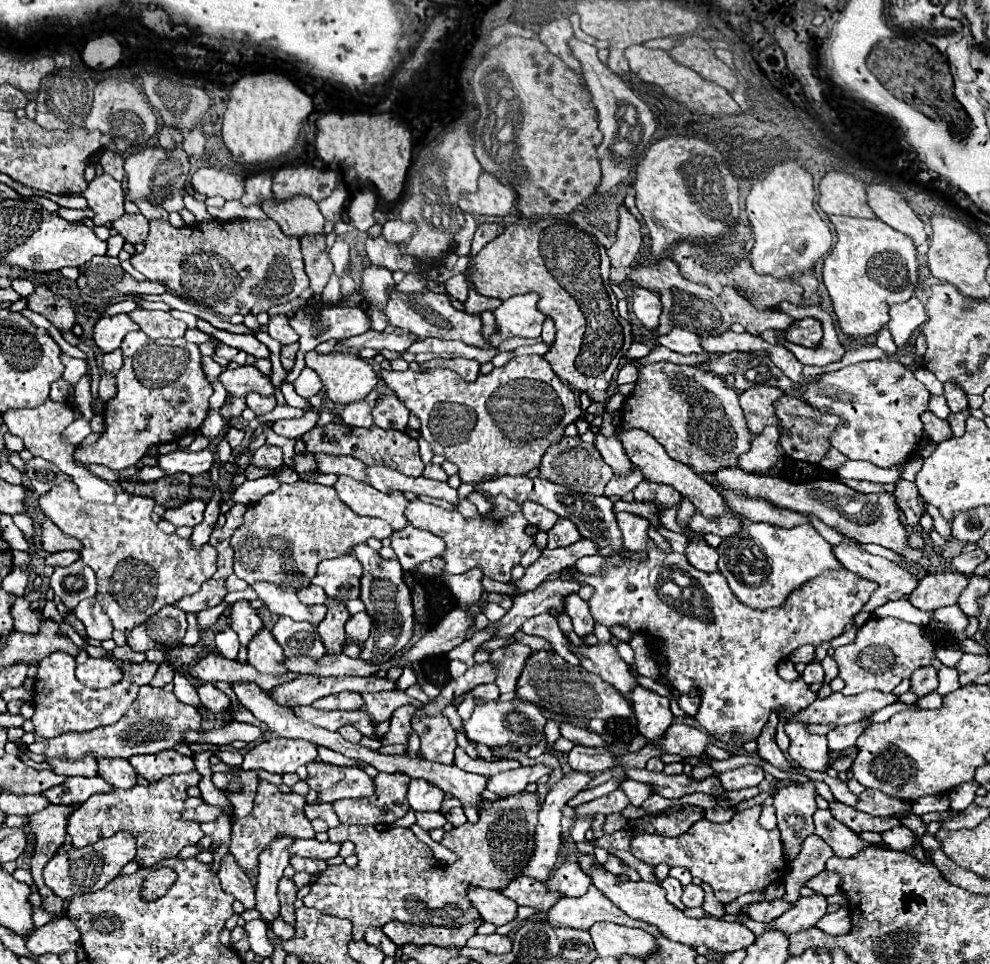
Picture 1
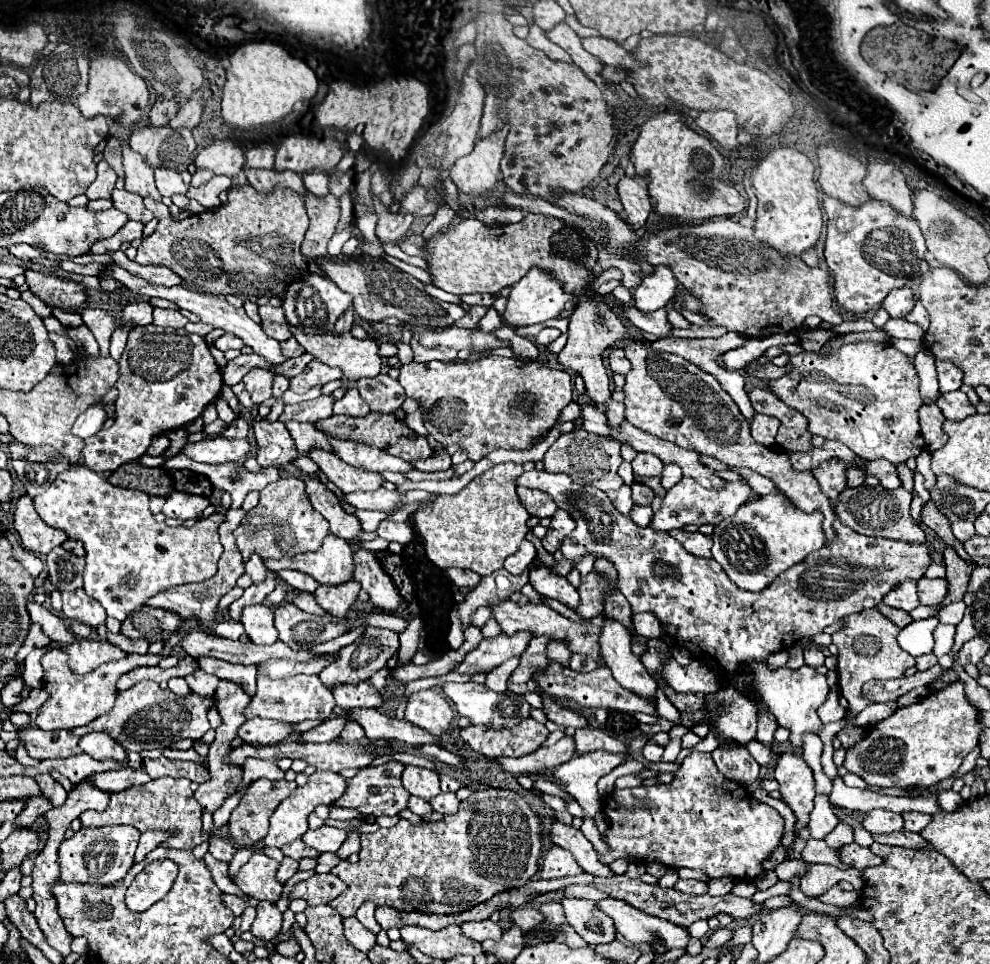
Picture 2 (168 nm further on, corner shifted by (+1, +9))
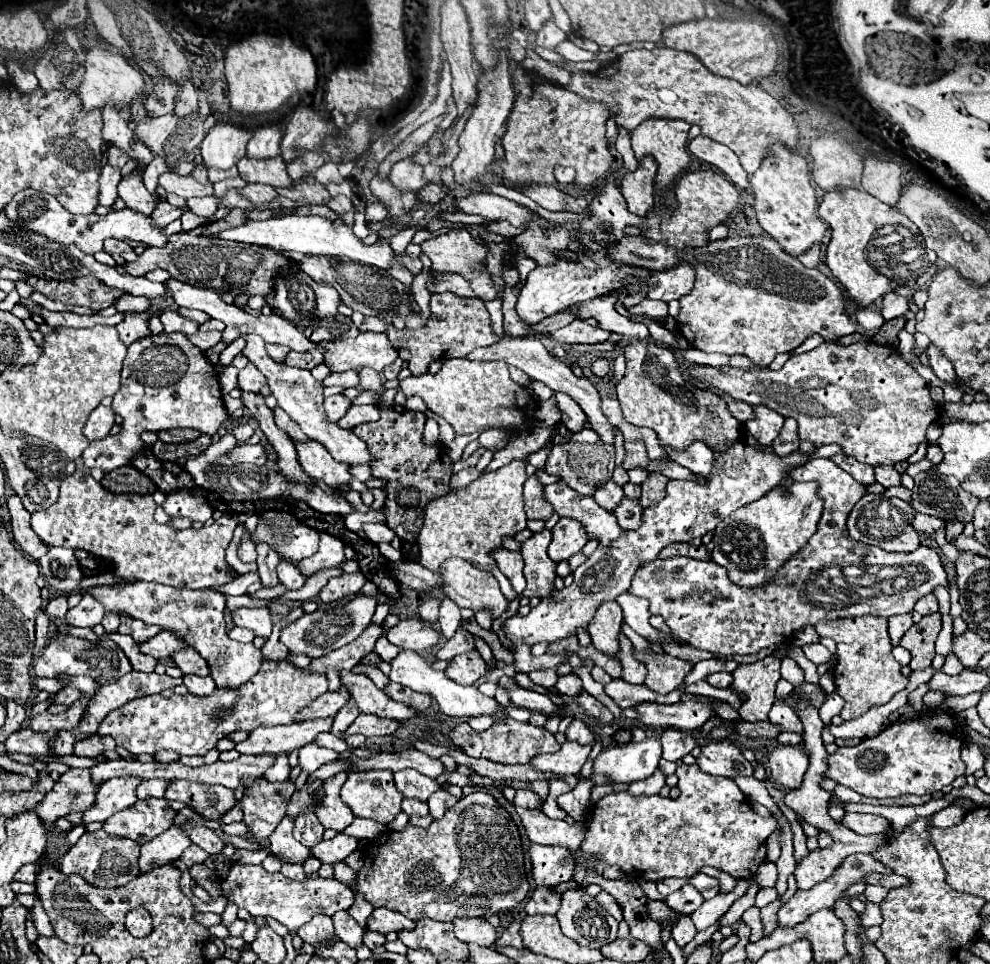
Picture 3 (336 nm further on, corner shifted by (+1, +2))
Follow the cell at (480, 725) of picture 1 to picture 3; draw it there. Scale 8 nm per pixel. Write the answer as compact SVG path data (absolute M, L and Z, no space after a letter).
M400 651L396 659L390 661L392 665L392 673L390 673L390 679L394 683L400 683L404 687L410 687L418 693L428 693L432 695L436 701L438 701L438 707L444 715L448 717L460 717L460 719L468 719L468 717L480 717L480 715L490 715L494 721L504 721L508 715L506 715L506 709L500 707L500 703L494 699L494 697L488 697L484 693L480 693L478 689L474 687L464 687L464 685L458 685L454 683L452 679L446 679L446 675L442 671L434 671L430 667L430 663L420 657L418 653L414 651Z

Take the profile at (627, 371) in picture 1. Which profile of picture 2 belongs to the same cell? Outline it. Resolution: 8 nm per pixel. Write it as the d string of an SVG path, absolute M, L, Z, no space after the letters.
M614 348L612 352L610 352L610 370L612 372L618 372L618 374L626 374L628 370L630 370L630 362L626 360L626 356L624 356L624 350L622 348Z

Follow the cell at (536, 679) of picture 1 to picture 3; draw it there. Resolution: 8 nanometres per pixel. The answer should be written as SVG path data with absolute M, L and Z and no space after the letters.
M680 701L674 705L660 703L636 703L632 707L638 713L638 723L654 729L678 729L678 731L696 731L710 717L714 717L714 709L700 701Z

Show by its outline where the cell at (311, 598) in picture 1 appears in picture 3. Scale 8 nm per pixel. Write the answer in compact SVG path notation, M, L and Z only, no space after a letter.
M286 559L278 563L278 579L286 589L300 589L306 583L306 577L294 567L294 563L288 563Z

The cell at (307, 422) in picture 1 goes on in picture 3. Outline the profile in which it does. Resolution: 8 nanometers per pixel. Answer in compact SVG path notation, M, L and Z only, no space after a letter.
M332 395L328 399L324 399L324 411L326 411L326 419L328 421L338 421L350 407L350 399L342 397L342 395Z

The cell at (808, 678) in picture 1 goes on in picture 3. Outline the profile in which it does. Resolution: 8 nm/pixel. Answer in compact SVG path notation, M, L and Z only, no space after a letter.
M812 643L812 645L804 645L804 655L814 663L814 665L822 665L822 663L828 663L832 653L822 645L822 643Z

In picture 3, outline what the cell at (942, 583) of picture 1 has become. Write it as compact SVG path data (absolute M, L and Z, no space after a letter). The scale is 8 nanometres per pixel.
M928 593L928 595L920 597L914 605L914 611L918 611L920 615L930 615L930 613L938 611L938 599L934 597L934 593Z

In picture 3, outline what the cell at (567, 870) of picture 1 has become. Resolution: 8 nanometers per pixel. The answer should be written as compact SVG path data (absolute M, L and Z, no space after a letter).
M532 843L530 857L534 867L532 875L538 885L554 887L574 877L574 857L562 847L542 847Z

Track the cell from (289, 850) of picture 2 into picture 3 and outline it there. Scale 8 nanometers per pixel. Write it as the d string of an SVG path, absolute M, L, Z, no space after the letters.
M284 817L268 839L270 851L276 857L280 857L284 863L304 863L306 859L310 859L310 849L294 839L292 829L294 829L294 819Z

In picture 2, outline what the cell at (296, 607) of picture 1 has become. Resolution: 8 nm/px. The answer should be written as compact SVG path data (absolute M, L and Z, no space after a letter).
M258 554L250 556L250 560L246 562L246 574L254 580L254 582L262 582L262 578L268 574L266 566L262 564L262 558Z

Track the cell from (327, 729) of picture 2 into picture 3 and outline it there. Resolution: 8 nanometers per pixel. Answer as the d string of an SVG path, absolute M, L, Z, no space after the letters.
M358 715L356 721L342 733L342 739L350 737L354 733L360 733L360 735L366 735L366 737L388 735L396 727L398 727L398 723L390 721L390 719L382 719L382 717L376 717L376 715Z

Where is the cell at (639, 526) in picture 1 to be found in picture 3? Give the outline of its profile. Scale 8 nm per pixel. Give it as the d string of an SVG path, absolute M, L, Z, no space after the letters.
M610 481L610 483L606 483L606 487L602 487L594 493L594 499L600 503L600 507L614 511L620 505L620 501L624 499L624 491L614 481Z

